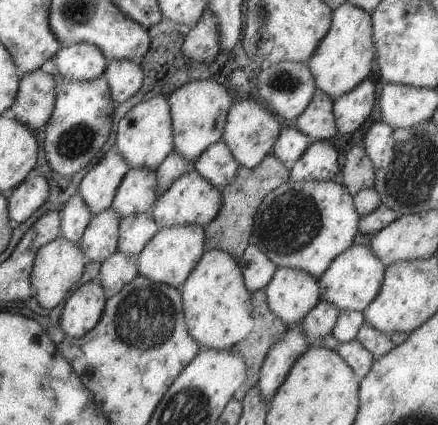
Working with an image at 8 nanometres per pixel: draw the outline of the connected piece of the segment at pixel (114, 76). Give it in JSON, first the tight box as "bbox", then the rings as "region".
{"bbox":[102,60,142,108],"region":[[[137,60],[108,61],[102,76],[110,88],[114,108],[129,99],[142,84],[142,70]]]}

